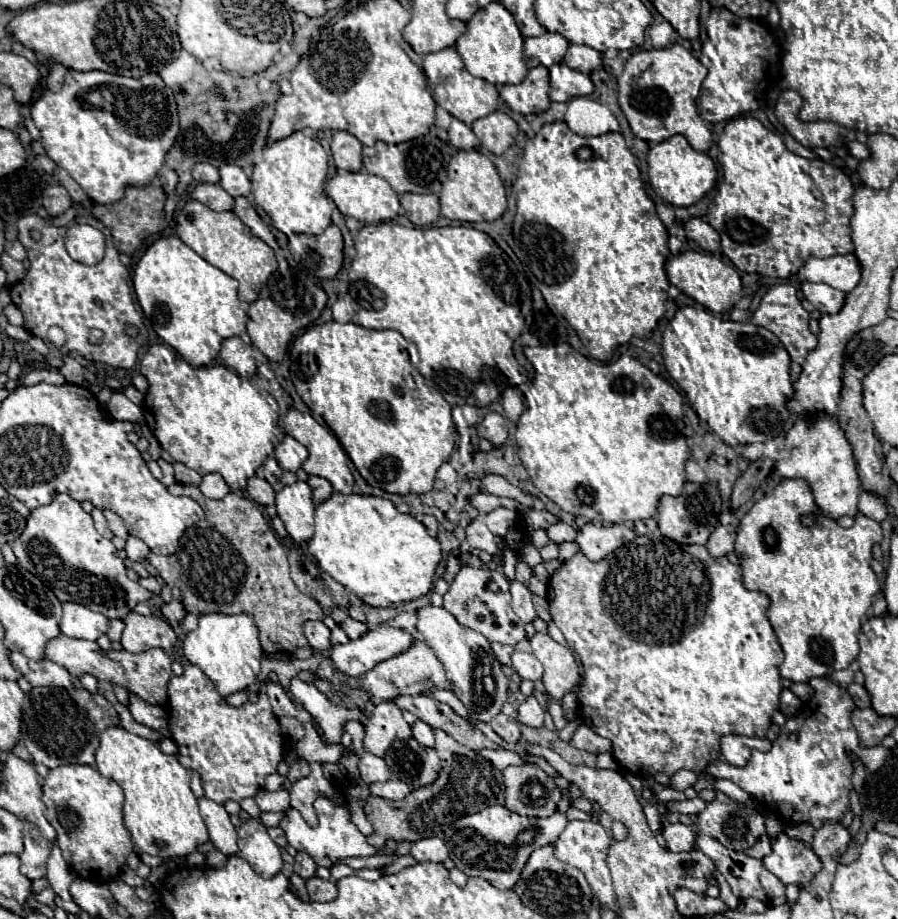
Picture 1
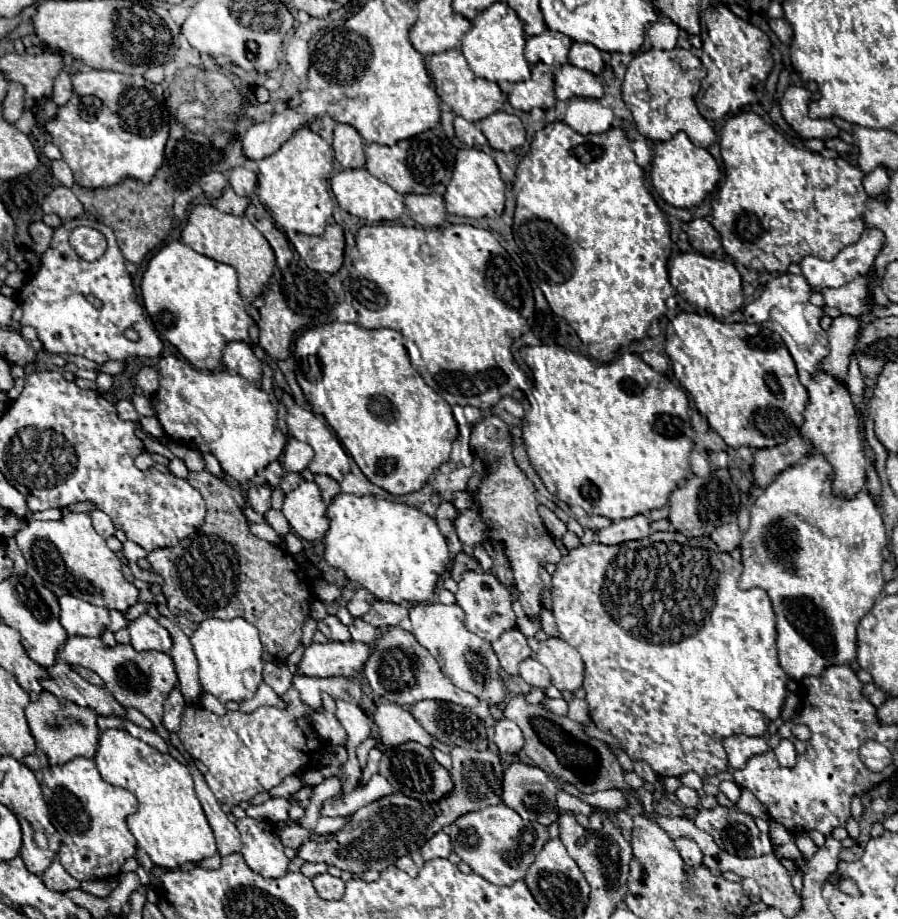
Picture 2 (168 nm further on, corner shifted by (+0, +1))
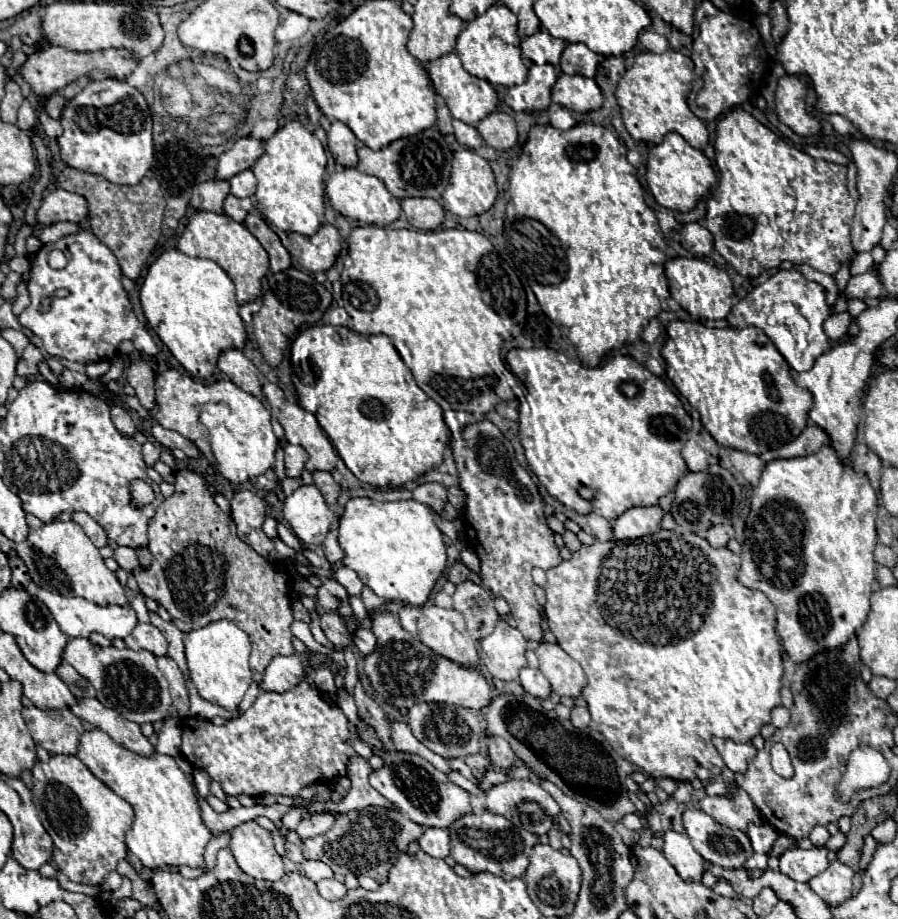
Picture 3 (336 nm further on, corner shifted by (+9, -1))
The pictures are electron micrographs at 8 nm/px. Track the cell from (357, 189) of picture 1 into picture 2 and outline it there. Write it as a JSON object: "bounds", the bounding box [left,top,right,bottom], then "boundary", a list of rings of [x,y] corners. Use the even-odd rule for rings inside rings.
{"bounds":[331,168,405,222],"boundary":[[[365,168],[341,170],[339,174],[335,174],[331,178],[331,188],[343,210],[347,210],[349,214],[353,214],[357,218],[369,220],[369,222],[391,222],[391,220],[397,220],[405,210],[403,196],[399,192],[395,192],[391,186],[387,186],[385,182],[371,176]]]}

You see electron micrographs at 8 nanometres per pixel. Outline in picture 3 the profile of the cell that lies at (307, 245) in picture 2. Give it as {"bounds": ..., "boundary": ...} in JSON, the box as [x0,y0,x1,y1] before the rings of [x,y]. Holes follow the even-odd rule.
{"bounds":[284,224,342,272],"boundary":[[[324,224],[310,238],[296,232],[286,232],[284,244],[292,254],[292,258],[296,258],[298,264],[310,272],[326,272],[328,268],[332,268],[342,248],[340,232],[330,224]]]}

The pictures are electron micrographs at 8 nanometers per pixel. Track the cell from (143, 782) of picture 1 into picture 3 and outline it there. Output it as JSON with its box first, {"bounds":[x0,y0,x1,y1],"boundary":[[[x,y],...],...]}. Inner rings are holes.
{"bounds":[76,730,212,868],"boundary":[[[104,730],[84,732],[76,754],[88,770],[102,780],[110,790],[124,798],[134,808],[134,822],[126,832],[126,846],[134,852],[146,868],[162,866],[204,866],[204,848],[212,834],[200,818],[194,788],[188,786],[188,778],[176,766],[172,756],[152,754],[140,756],[118,742],[114,742]]]}

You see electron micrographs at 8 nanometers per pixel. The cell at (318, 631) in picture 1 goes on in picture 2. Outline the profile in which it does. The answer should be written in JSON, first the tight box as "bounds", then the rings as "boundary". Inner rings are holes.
{"bounds":[317,616,351,642],"boundary":[[[327,616],[327,618],[319,620],[319,622],[317,622],[317,628],[319,628],[329,640],[339,640],[339,642],[349,642],[349,640],[351,640],[347,626],[341,624],[339,618],[335,618],[335,616]]]}

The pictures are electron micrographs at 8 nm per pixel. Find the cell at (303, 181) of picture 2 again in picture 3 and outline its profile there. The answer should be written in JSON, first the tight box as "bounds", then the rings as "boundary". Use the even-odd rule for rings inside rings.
{"bounds":[252,122,326,236],"boundary":[[[288,122],[268,142],[266,152],[256,160],[252,172],[258,180],[256,210],[274,226],[304,236],[316,234],[324,224],[324,174],[326,152],[320,140],[300,122]]]}

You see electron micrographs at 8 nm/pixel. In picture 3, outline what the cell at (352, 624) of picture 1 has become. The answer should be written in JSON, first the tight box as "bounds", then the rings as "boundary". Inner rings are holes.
{"bounds":[352,628,376,654],"boundary":[[[356,628],[352,632],[352,642],[360,654],[370,654],[376,646],[376,638],[374,638],[372,630],[364,630],[364,628]]]}

